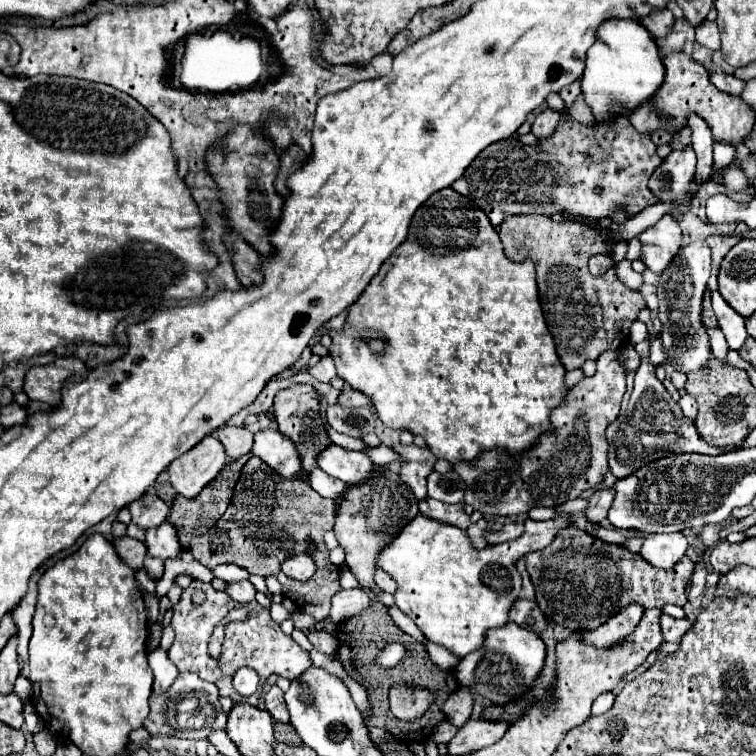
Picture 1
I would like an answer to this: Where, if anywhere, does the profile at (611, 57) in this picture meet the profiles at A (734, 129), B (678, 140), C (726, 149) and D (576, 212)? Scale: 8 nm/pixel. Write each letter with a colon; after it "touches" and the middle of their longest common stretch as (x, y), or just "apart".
A: touches (654, 91)
B: apart
C: apart
D: touches (610, 119)

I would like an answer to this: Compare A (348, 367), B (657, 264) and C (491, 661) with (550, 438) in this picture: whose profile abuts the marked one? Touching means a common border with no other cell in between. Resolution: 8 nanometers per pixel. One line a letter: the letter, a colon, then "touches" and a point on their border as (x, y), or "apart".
A: touches (527, 446)
B: apart
C: apart

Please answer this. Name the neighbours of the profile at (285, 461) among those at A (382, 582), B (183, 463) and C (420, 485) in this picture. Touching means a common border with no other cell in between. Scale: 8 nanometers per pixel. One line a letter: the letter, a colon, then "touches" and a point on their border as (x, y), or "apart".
A: apart
B: apart
C: apart

